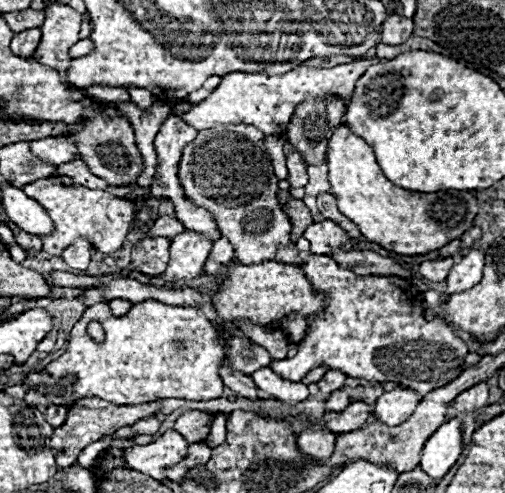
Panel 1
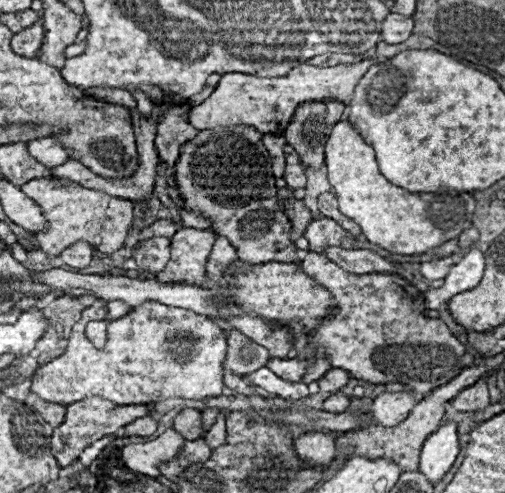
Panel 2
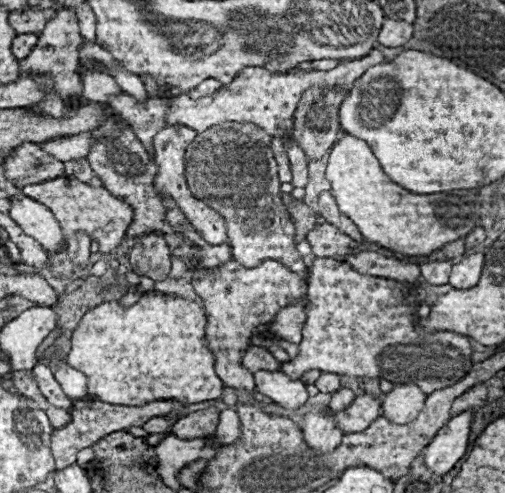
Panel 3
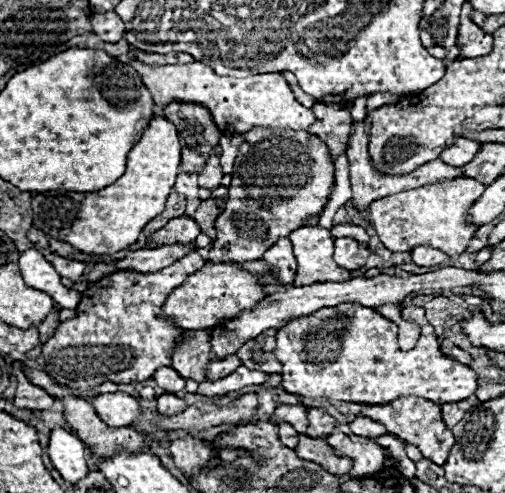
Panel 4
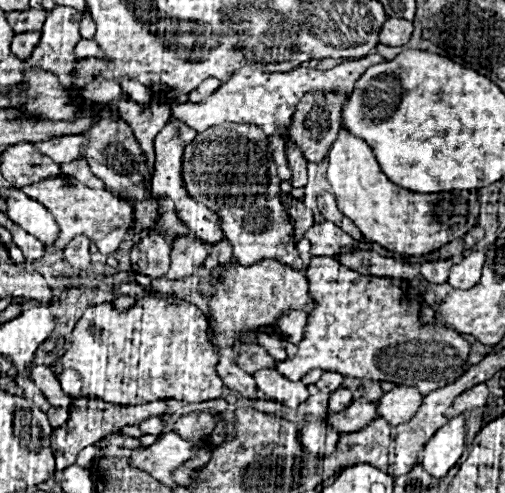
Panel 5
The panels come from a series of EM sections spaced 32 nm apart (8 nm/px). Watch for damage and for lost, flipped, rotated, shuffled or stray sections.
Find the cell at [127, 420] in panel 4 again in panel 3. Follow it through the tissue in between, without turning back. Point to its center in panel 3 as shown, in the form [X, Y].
[404, 403]

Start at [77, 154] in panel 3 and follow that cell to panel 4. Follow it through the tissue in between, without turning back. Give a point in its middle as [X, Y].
[461, 151]

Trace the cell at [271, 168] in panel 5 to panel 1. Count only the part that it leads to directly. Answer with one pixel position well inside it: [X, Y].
[226, 170]

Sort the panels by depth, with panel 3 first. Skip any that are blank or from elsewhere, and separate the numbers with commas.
3, 5, 1, 2, 4

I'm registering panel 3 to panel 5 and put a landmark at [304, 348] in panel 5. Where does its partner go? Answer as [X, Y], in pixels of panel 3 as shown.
[304, 348]

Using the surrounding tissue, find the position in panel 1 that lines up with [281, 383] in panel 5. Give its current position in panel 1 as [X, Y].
[281, 383]

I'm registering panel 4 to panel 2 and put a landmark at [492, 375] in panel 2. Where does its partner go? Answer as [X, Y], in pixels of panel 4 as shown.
[12, 375]

